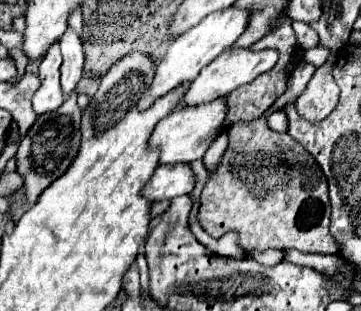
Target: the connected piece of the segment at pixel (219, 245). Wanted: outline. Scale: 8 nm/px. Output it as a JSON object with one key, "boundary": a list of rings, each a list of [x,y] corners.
{"boundary":[[[192,199],[192,211],[190,211],[190,231],[192,231],[192,235],[194,235],[204,247],[208,247],[214,255],[230,257],[230,259],[246,257],[246,253],[240,251],[240,247],[238,247],[238,243],[236,243],[236,233],[228,233],[228,235],[224,235],[222,239],[212,239],[212,237],[208,237],[206,231],[202,231],[200,223],[198,223],[198,219],[196,219],[198,207],[200,207],[200,203]]]}

